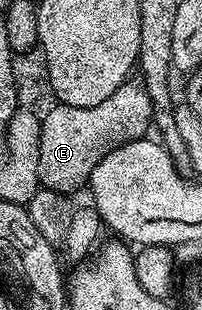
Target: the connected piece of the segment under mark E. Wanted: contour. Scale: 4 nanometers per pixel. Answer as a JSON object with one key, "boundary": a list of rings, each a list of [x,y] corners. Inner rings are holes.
{"boundary":[[[140,71],[130,74],[115,91],[115,95],[103,99],[98,106],[74,107],[61,102],[52,104],[45,113],[40,114],[38,172],[42,188],[64,197],[86,188],[91,171],[103,155],[118,145],[142,140],[153,127],[152,103],[147,93],[145,77]]]}

